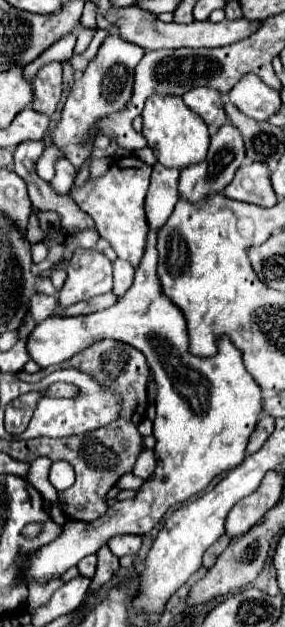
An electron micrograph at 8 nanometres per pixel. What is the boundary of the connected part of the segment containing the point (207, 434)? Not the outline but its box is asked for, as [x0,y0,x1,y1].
[25,164,263,586]

